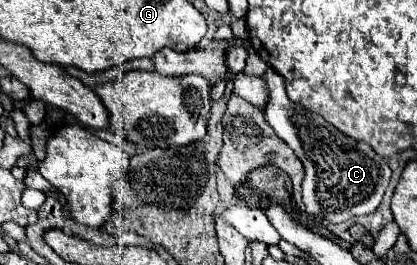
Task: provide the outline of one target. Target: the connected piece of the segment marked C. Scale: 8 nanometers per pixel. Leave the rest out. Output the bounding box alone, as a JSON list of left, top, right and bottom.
[263,67,391,223]

